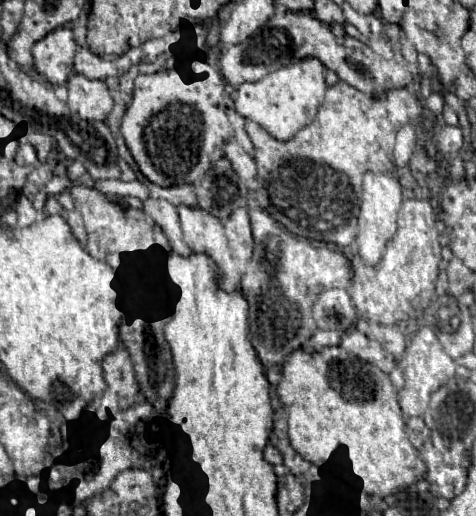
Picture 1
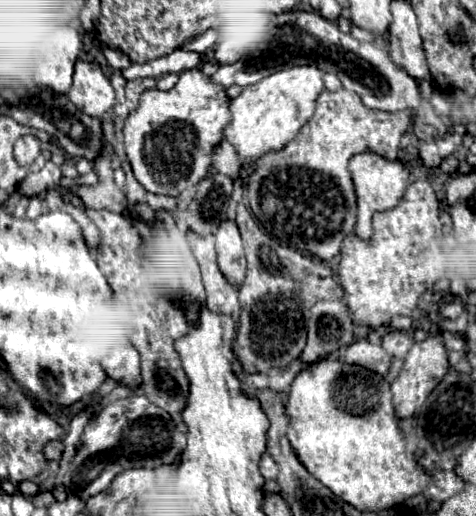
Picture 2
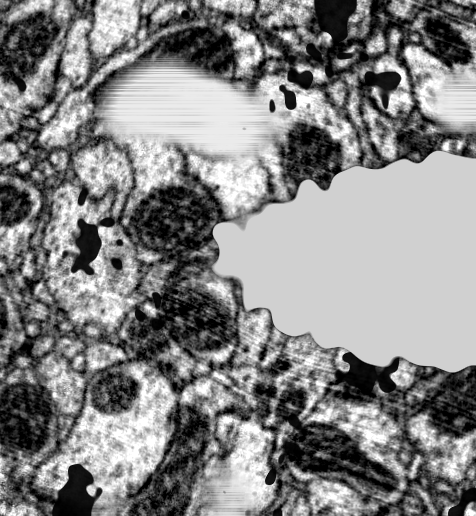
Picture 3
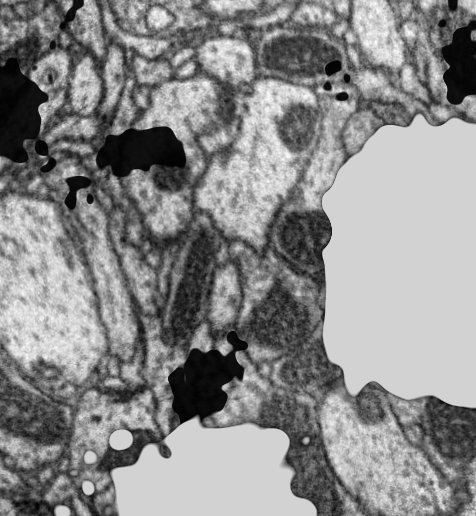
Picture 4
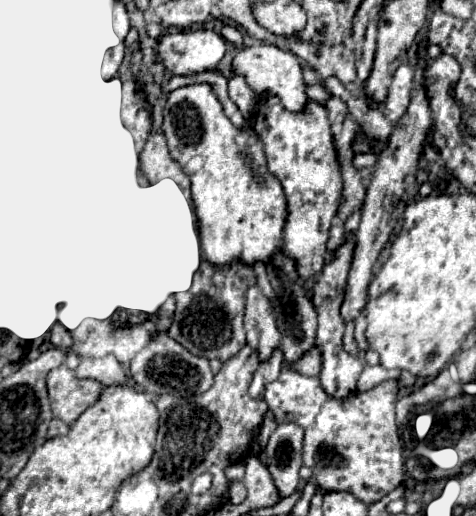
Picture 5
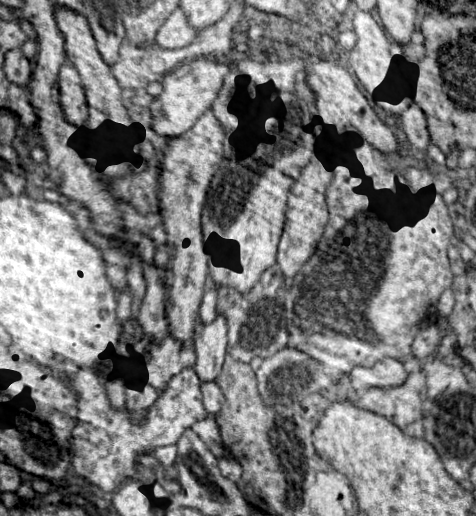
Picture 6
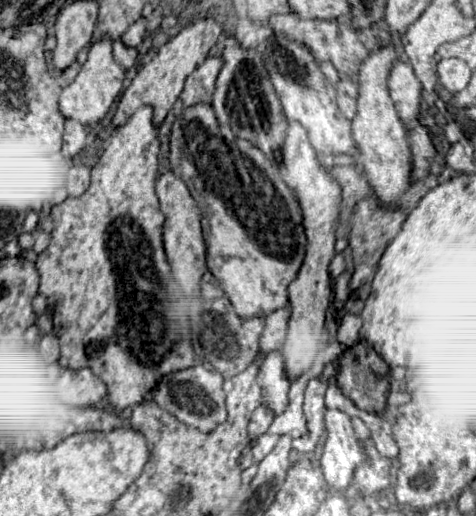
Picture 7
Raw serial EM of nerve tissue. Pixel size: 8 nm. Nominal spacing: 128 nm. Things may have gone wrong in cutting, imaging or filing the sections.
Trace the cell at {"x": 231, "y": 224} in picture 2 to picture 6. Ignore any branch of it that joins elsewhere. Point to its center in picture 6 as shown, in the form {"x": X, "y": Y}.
{"x": 212, "y": 341}

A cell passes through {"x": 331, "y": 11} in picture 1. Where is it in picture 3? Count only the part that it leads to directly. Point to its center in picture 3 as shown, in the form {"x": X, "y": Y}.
{"x": 173, "y": 9}

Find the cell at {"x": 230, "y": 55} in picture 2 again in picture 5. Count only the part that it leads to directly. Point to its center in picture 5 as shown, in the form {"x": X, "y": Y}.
{"x": 268, "y": 70}

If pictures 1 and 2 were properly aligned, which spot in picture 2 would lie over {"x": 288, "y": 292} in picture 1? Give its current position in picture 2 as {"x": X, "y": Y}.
{"x": 284, "y": 296}

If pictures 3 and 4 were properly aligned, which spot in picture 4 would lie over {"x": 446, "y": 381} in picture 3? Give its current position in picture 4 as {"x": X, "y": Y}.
{"x": 32, "y": 388}

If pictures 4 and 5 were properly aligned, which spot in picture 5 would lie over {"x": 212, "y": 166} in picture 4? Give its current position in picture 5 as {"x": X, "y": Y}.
{"x": 264, "y": 169}

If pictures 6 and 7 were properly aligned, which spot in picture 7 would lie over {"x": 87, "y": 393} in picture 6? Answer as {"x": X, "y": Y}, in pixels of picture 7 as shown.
{"x": 382, "y": 405}

